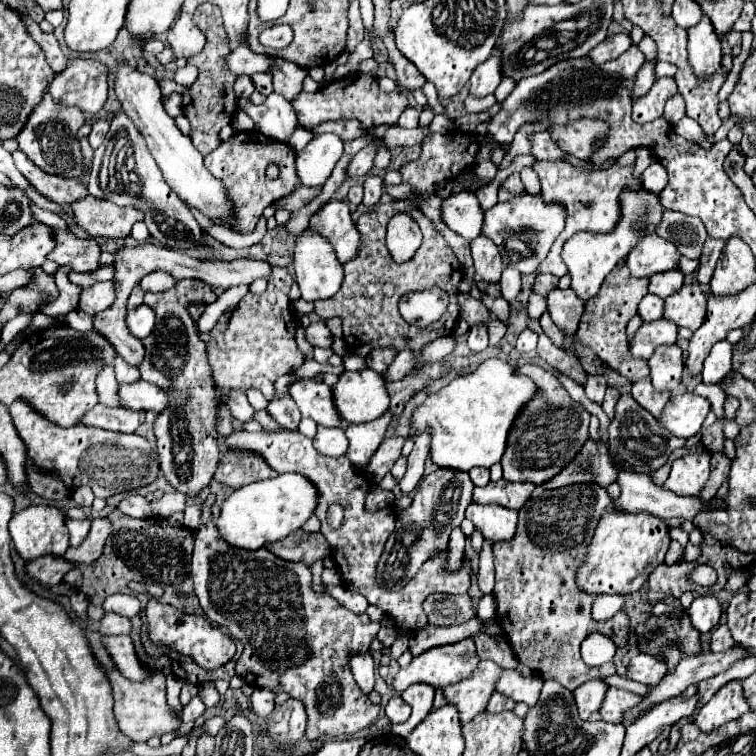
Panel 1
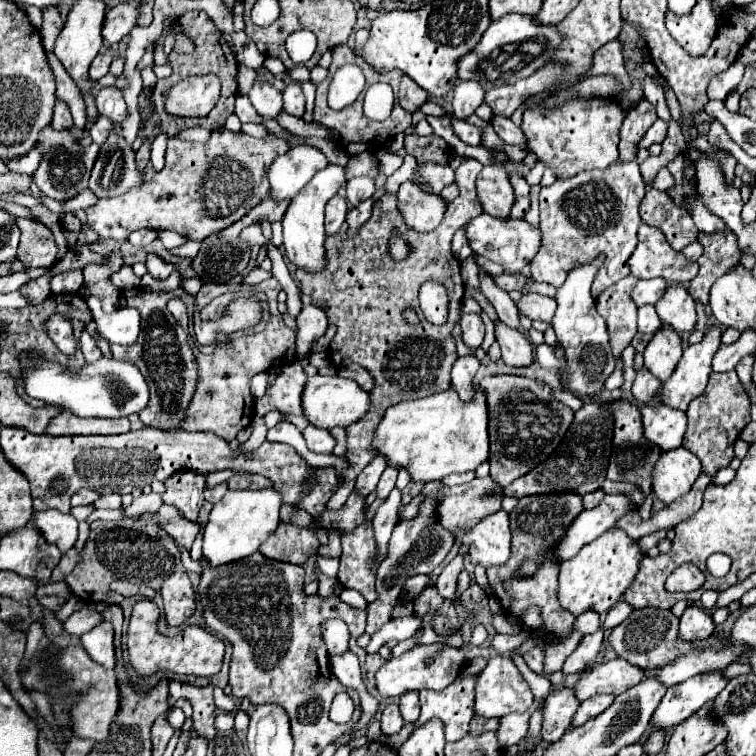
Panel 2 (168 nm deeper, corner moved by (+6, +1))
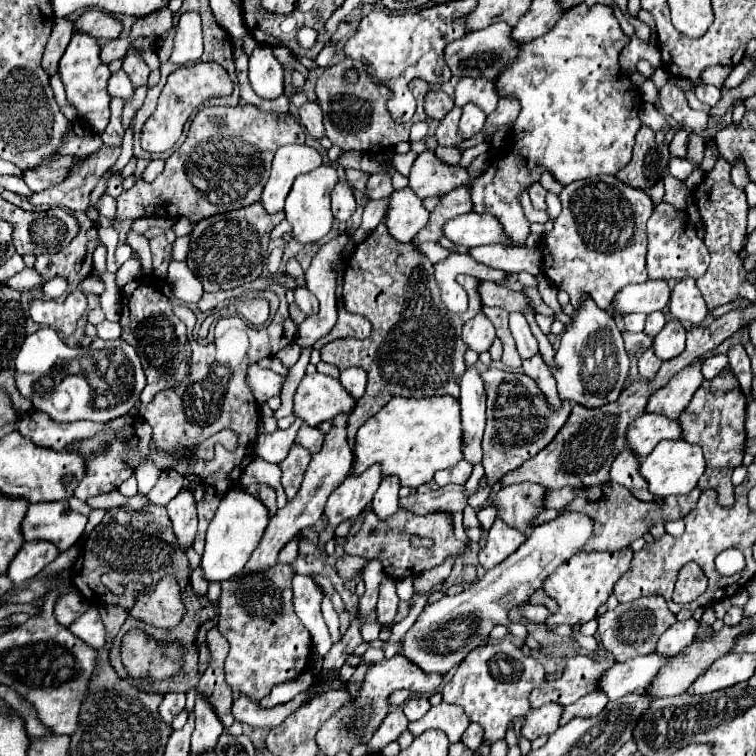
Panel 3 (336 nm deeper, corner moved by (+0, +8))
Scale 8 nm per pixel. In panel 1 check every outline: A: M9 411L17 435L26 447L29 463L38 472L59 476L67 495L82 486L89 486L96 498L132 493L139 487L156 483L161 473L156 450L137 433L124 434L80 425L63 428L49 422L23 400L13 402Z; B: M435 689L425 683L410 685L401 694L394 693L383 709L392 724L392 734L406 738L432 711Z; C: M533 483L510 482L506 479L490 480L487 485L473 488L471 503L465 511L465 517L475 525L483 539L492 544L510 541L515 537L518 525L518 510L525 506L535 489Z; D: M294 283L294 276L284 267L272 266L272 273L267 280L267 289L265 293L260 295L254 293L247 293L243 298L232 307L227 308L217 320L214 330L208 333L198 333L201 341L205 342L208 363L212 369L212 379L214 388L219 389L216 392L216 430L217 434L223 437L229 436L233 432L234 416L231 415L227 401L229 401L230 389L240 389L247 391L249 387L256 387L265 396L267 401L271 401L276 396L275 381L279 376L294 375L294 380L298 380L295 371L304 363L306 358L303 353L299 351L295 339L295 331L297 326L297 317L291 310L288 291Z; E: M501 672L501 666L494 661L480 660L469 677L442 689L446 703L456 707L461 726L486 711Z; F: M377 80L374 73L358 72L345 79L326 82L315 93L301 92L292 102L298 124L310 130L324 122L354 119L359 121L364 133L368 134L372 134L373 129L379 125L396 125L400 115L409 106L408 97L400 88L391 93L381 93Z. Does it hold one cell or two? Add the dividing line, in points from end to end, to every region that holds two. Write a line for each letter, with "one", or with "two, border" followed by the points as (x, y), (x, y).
A: one
B: two, border (400, 694), (400, 697), (409, 706), (411, 712), (401, 723), (392, 724)
C: two, border (471, 503), (498, 504), (517, 511)
D: one
E: one
F: one

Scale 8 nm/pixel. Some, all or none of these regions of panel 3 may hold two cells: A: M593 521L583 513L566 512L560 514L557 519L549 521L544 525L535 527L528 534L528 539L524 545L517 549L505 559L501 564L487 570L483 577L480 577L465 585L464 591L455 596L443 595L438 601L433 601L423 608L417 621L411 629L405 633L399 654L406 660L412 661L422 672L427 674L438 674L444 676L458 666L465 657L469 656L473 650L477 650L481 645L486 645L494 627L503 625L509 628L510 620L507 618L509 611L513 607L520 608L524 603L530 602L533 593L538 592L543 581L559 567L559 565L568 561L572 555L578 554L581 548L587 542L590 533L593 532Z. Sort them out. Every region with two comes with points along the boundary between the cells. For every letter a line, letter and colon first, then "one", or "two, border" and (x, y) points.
A: one

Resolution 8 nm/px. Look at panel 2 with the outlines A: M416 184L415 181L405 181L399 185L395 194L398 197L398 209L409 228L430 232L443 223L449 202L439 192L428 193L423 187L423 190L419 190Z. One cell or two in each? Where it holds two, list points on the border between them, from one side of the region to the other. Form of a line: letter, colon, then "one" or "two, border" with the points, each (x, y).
A: one

